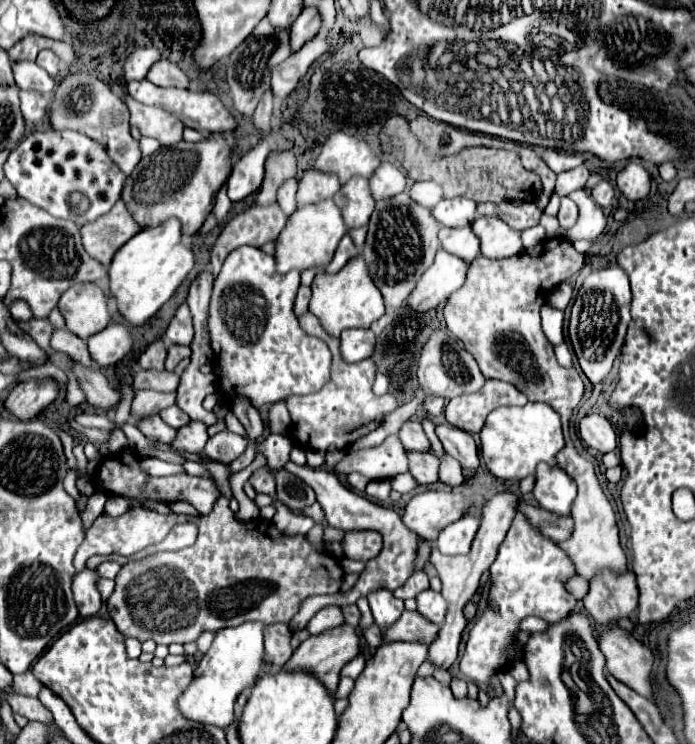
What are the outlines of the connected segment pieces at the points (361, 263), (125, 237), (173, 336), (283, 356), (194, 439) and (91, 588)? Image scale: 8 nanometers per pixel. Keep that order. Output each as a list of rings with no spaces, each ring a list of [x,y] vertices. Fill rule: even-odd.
[[[363,255],[353,257],[339,273],[331,275],[331,273],[317,273],[313,279],[313,297],[309,303],[309,311],[319,317],[323,329],[329,335],[339,337],[341,331],[345,329],[357,329],[357,327],[371,327],[373,321],[377,321],[383,313],[383,299],[381,299],[381,291],[377,291],[367,263],[363,259]]]
[[[119,199],[109,213],[99,217],[97,221],[85,223],[81,227],[81,235],[87,253],[107,267],[115,251],[119,251],[141,229],[143,227],[133,219],[133,215],[129,215],[123,199]]]
[[[183,303],[175,317],[171,319],[167,331],[165,331],[165,341],[169,345],[189,345],[193,339],[193,325],[191,325],[191,313],[189,307]]]
[[[239,247],[231,251],[225,259],[223,269],[213,285],[209,305],[209,335],[215,355],[213,361],[223,369],[223,377],[219,379],[219,391],[223,391],[227,399],[241,395],[247,397],[259,409],[263,405],[271,405],[291,395],[317,393],[329,381],[331,351],[327,343],[317,337],[309,337],[301,329],[293,313],[299,283],[299,271],[289,271],[285,275],[277,273],[275,259],[257,247]]]
[[[195,419],[189,421],[185,427],[179,429],[177,439],[173,441],[173,449],[179,451],[189,451],[189,453],[201,453],[201,449],[205,447],[209,435],[207,435],[207,425],[205,423],[197,423]]]
[[[83,569],[73,579],[73,595],[81,617],[91,617],[101,607],[101,593],[97,589],[99,579],[99,573],[91,569]]]

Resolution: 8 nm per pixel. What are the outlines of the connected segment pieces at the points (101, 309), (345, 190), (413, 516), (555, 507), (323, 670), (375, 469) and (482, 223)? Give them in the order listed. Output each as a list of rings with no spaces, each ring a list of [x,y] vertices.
[[[77,283],[59,299],[59,309],[67,321],[67,329],[87,339],[111,323],[107,309],[109,295],[95,283]]]
[[[361,177],[349,179],[349,183],[345,183],[337,191],[333,201],[341,209],[347,229],[367,225],[375,207],[375,199],[369,191],[369,179],[361,179]]]
[[[425,491],[415,495],[403,515],[407,529],[425,541],[435,541],[441,529],[461,519],[471,507],[471,499],[455,491]]]
[[[547,463],[537,465],[533,495],[537,503],[559,517],[571,515],[573,499],[577,497],[577,487],[573,479],[561,467],[549,467]]]
[[[343,623],[341,627],[333,627],[329,631],[323,631],[321,635],[315,635],[315,637],[309,637],[307,641],[303,641],[295,649],[291,659],[285,663],[285,667],[287,669],[303,667],[303,669],[311,671],[313,675],[317,675],[321,679],[321,683],[329,689],[329,693],[333,693],[339,683],[339,671],[343,669],[343,665],[359,655],[359,641],[361,641],[361,637],[359,637],[357,629],[353,625]]]
[[[397,435],[387,437],[381,445],[349,453],[337,463],[339,473],[363,473],[367,479],[391,479],[407,471],[407,457]]]
[[[481,215],[473,221],[473,231],[481,241],[481,255],[491,259],[503,259],[519,253],[523,249],[521,231],[513,231],[507,223],[497,217]]]

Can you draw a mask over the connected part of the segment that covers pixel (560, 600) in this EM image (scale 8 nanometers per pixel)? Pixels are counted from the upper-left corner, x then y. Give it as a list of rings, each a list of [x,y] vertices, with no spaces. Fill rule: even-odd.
[[[521,513],[515,515],[505,541],[499,545],[499,555],[489,571],[491,587],[485,615],[481,615],[471,625],[465,653],[459,661],[461,675],[481,689],[491,685],[491,679],[499,673],[499,669],[509,669],[511,661],[507,657],[507,649],[513,645],[519,623],[525,617],[541,617],[553,625],[559,623],[559,619],[565,619],[577,605],[573,595],[565,591],[565,579],[575,573],[571,559],[551,539],[529,527]]]

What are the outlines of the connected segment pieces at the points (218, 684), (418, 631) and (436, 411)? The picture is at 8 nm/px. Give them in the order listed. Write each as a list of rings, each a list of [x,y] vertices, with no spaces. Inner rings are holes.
[[[243,623],[239,627],[227,627],[215,633],[209,651],[203,655],[195,669],[193,683],[181,695],[179,711],[201,723],[213,723],[217,727],[227,727],[233,721],[233,705],[237,695],[251,687],[259,675],[273,671],[263,667],[263,623]]]
[[[405,611],[401,619],[389,627],[383,637],[385,641],[419,641],[431,645],[437,639],[439,625],[427,621],[419,611]]]
[[[427,397],[425,403],[423,403],[423,407],[425,407],[425,411],[431,417],[437,417],[437,415],[441,415],[441,411],[445,407],[445,399],[441,399],[441,397]]]

